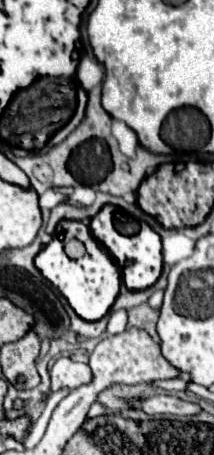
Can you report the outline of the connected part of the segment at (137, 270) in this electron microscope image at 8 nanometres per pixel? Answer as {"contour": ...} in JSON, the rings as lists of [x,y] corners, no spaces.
{"contour":[[[104,205],[90,221],[90,229],[96,235],[96,239],[108,249],[108,253],[118,261],[118,265],[122,267],[122,277],[124,277],[124,285],[130,291],[140,291],[146,289],[150,285],[154,285],[162,273],[162,243],[160,243],[160,235],[148,225],[142,223],[140,231],[136,235],[124,235],[118,231],[116,227],[116,213],[118,207],[114,205]]]}

